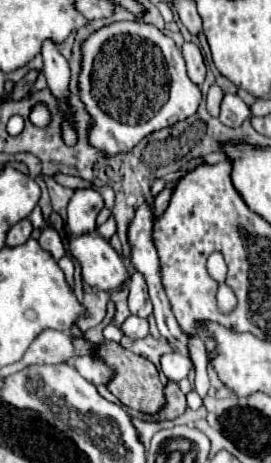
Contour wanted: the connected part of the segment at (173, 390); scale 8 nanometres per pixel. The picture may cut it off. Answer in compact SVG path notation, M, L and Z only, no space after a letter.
M170 381L170 383L166 385L166 389L164 389L164 393L166 393L166 405L164 405L166 411L156 413L156 419L166 419L166 417L170 417L170 415L174 415L174 417L182 415L184 409L186 409L186 397L184 397L184 393L178 389L178 385L176 385L174 381Z

